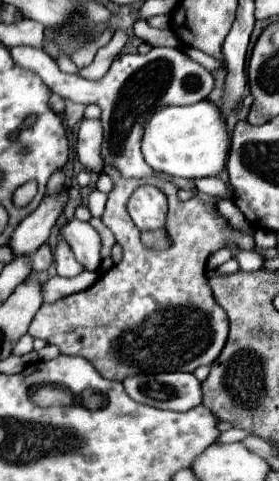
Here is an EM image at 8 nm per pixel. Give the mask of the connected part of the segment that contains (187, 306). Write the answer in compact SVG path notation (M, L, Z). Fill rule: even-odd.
M107 169L105 173L113 179L115 189L109 193L107 207L101 219L113 231L117 243L123 247L123 259L119 265L103 273L93 287L75 295L69 295L59 303L41 305L41 309L37 311L37 315L29 325L29 335L39 337L49 345L57 345L63 355L85 357L89 363L95 365L99 375L113 381L123 381L125 377L139 375L139 373L147 373L147 375L169 373L169 371L193 373L199 365L213 363L227 343L229 321L225 311L213 299L213 291L207 281L207 259L211 253L219 251L227 243L227 239L235 241L245 249L255 247L255 241L247 235L241 235L233 227L229 227L229 233L225 233L221 217L209 213L207 207L197 199L191 199L185 203L179 201L177 199L179 187L167 181L161 181L155 177L123 179L113 169ZM141 185L155 185L167 195L167 201L169 201L169 217L167 217L169 247L167 249L149 249L147 245L143 245L141 231L135 227L135 223L131 223L131 217L127 215L127 199Z

